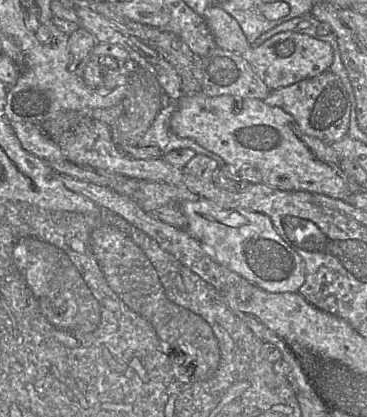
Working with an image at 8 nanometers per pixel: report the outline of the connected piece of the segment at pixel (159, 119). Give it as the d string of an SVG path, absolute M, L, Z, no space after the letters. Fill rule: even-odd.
M168 102L164 105L160 112L139 140L138 147L158 147L163 154L167 154L172 150L190 148L196 154L203 154L213 159L213 154L200 146L198 143L189 138L181 138L170 129L170 118L176 110L176 102Z

